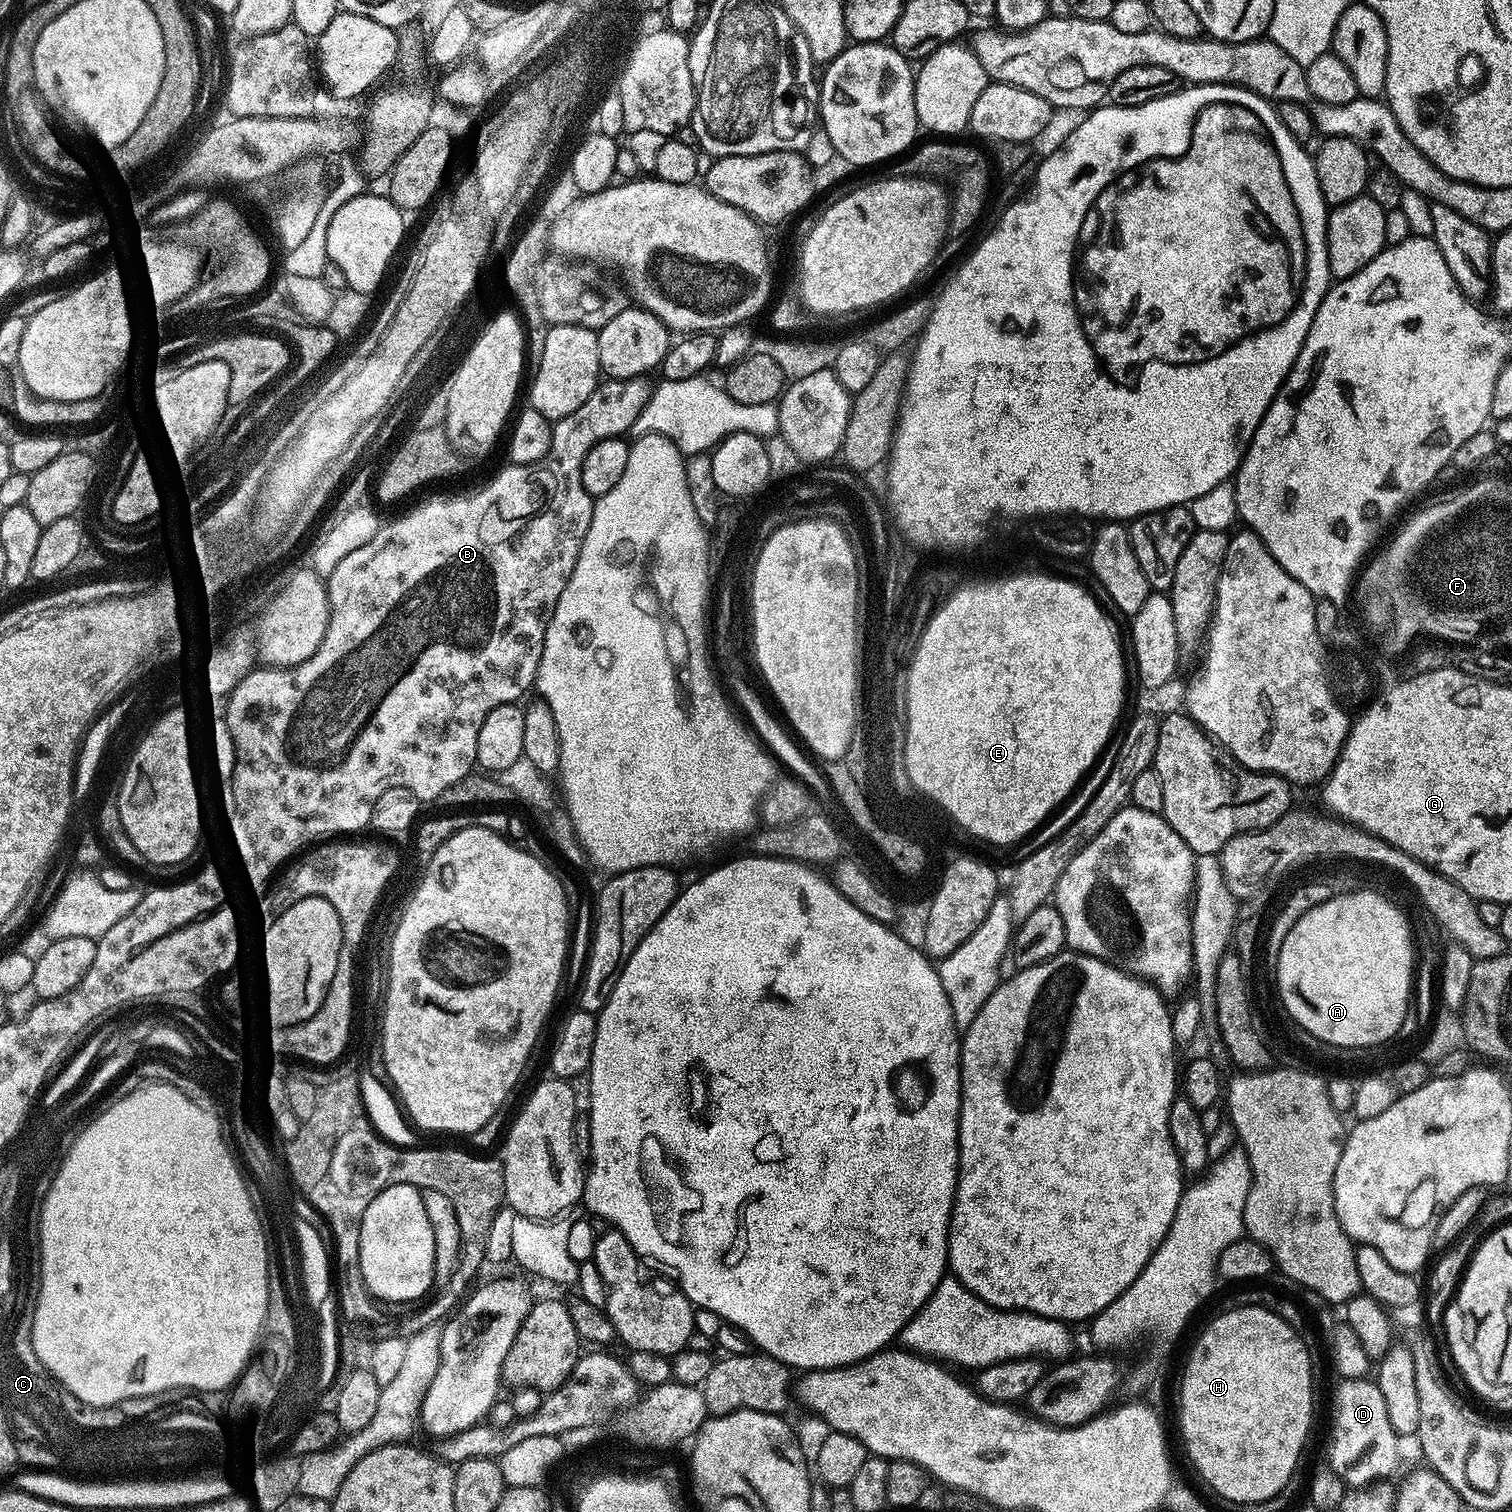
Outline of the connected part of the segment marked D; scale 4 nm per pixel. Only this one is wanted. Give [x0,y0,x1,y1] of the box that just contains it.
[1329,1378,1398,1488]

